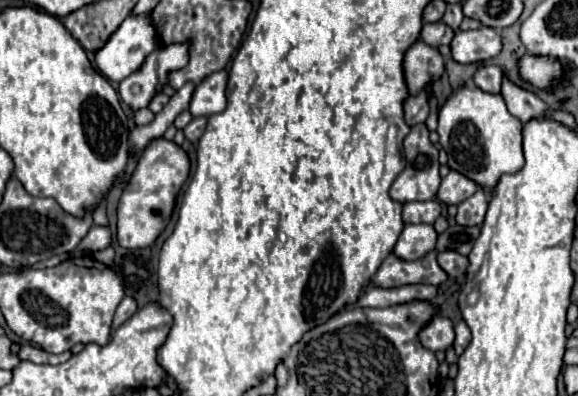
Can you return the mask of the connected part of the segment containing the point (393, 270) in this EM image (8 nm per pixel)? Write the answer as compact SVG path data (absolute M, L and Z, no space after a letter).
M430 251L428 255L424 255L422 259L416 261L404 261L400 257L396 257L394 253L390 253L380 269L376 271L376 275L372 277L372 285L374 287L382 287L382 289L394 289L394 287L402 287L402 285L414 285L414 283L426 283L426 285L442 285L444 281L448 281L448 277L444 275L442 267L436 261L436 253Z

